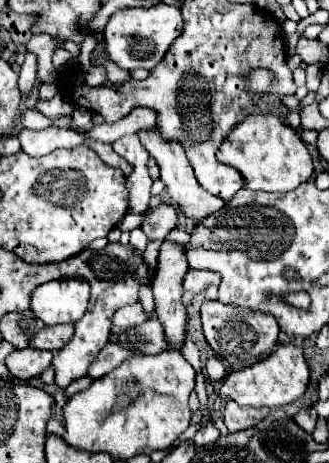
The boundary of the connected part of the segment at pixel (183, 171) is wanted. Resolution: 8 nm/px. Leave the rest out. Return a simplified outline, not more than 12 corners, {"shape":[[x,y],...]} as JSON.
{"shape":[[138,132],[172,206],[200,224],[226,202],[208,194],[178,142]]}

